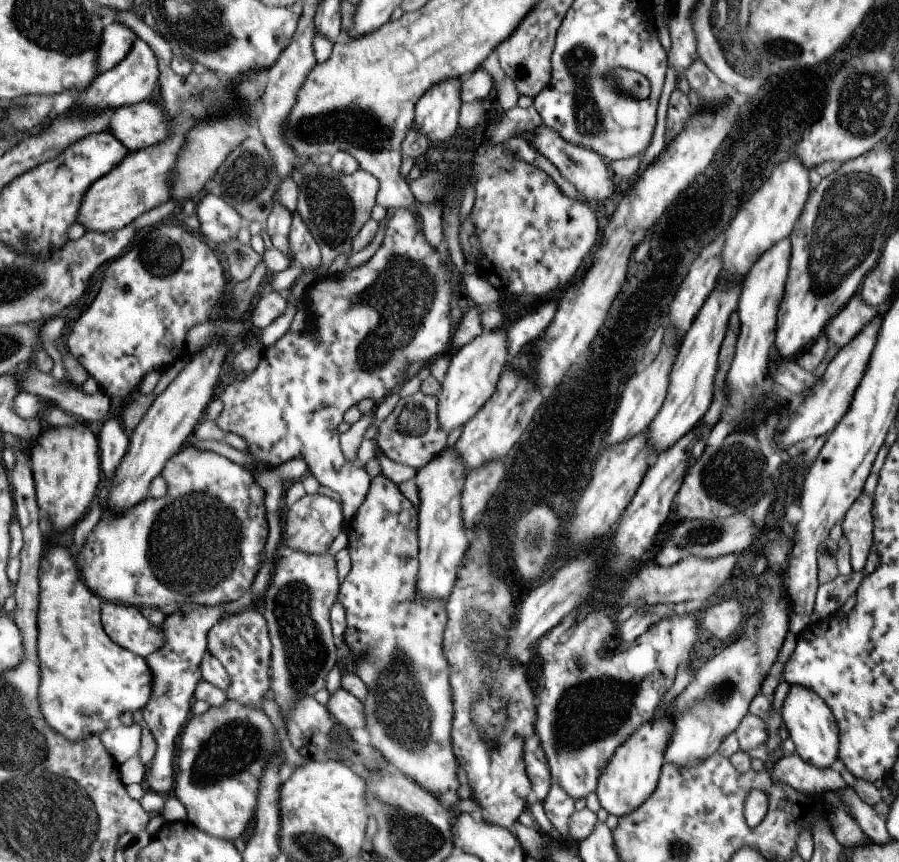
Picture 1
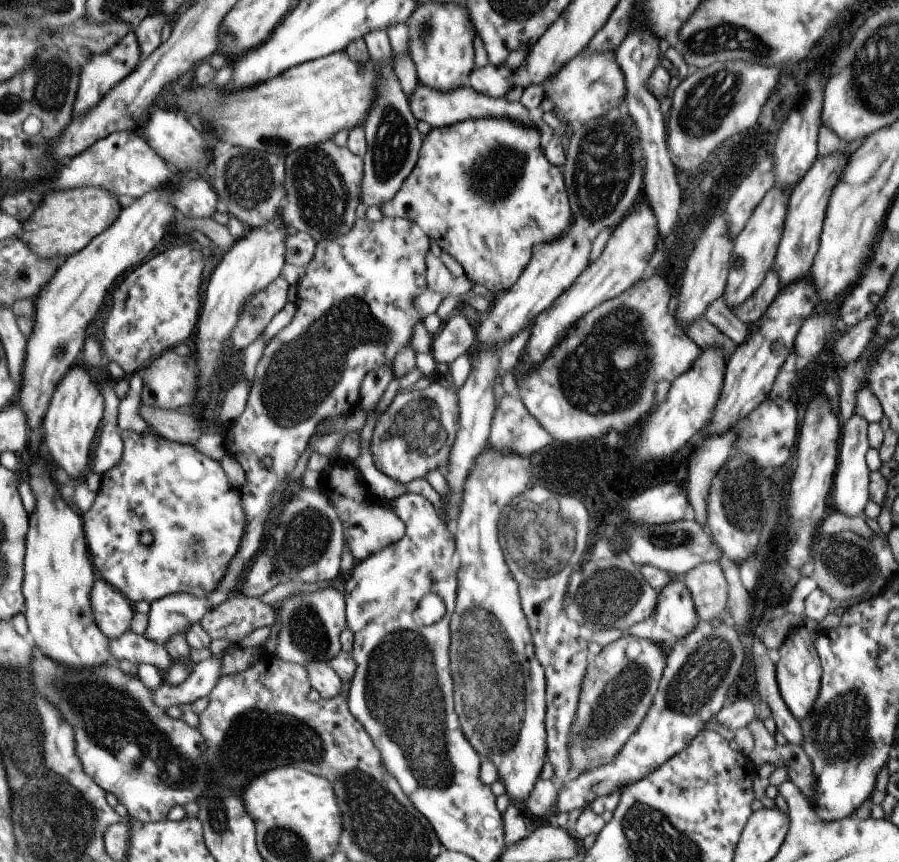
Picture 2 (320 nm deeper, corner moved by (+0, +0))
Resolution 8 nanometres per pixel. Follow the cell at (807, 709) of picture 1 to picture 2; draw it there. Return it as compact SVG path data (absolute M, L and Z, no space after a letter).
M799 626L791 634L787 634L783 644L778 649L779 660L774 665L778 692L783 704L791 716L801 722L813 710L815 698L819 694L819 680L821 680L821 666L813 646L813 634L808 626Z

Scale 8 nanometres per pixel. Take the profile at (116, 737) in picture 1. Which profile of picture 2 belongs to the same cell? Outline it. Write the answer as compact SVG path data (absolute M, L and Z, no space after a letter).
M207 658L195 666L193 674L183 683L168 685L162 682L155 691L155 704L169 709L171 706L190 706L193 702L208 698L223 678L223 659Z

